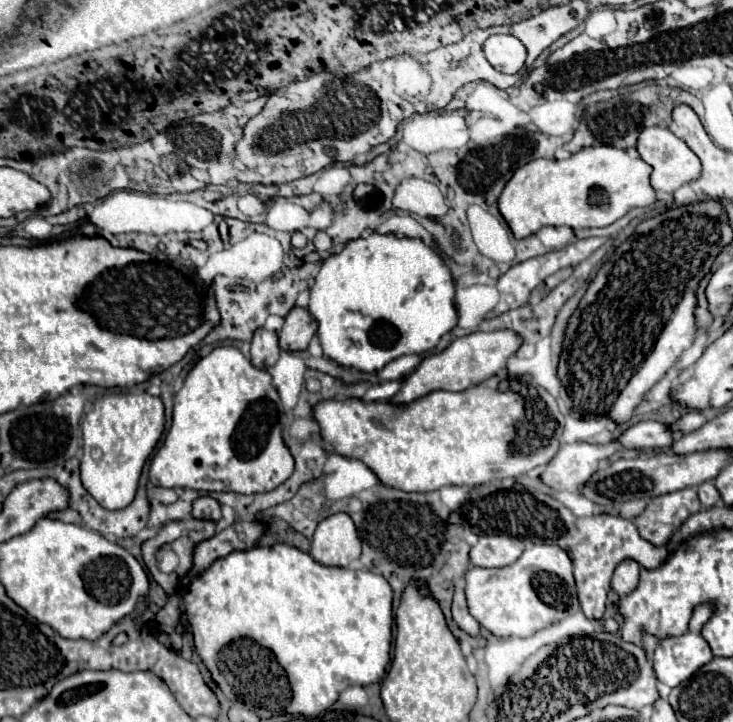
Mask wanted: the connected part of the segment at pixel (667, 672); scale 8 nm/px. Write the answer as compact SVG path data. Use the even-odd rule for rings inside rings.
M692 622L686 634L664 638L658 642L652 656L652 664L656 678L662 684L674 688L686 678L690 678L690 674L694 674L698 666L710 662L712 650L708 642L700 636L700 628L702 626Z

